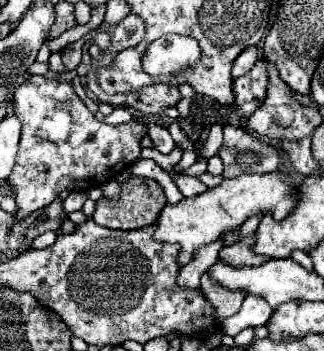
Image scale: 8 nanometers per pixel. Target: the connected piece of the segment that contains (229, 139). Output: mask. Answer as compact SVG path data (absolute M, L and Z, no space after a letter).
M224 126L224 142L218 156L224 164L224 178L236 178L240 174L268 174L282 162L276 148L258 142L240 126Z

